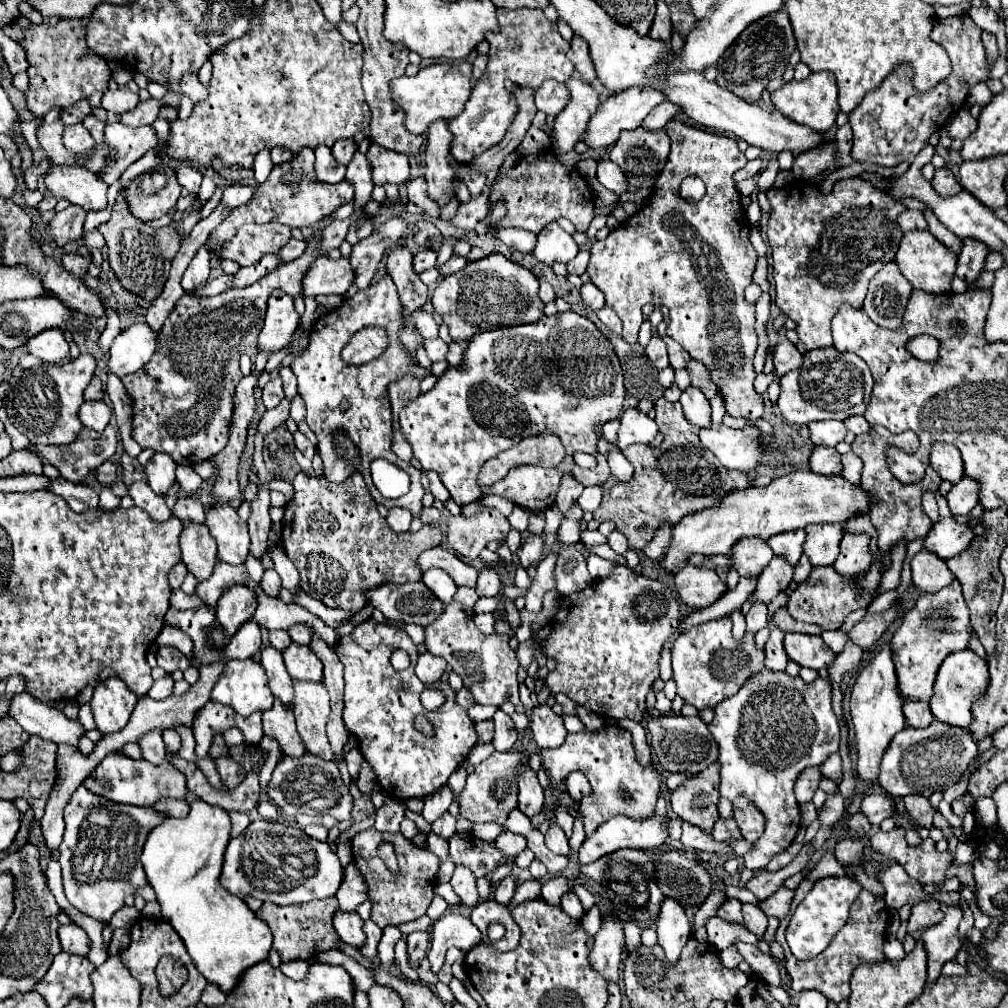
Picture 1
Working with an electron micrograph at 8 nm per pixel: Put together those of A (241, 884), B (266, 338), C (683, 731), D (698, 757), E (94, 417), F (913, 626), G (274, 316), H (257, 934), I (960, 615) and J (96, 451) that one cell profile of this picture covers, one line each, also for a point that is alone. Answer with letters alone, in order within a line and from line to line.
A
B G
C D
E
F I
H
J

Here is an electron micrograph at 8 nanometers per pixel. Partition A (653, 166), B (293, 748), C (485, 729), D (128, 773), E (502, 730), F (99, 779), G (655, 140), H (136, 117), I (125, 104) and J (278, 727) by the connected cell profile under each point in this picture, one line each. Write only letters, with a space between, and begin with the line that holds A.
A G
B J
C
D F
E
H
I

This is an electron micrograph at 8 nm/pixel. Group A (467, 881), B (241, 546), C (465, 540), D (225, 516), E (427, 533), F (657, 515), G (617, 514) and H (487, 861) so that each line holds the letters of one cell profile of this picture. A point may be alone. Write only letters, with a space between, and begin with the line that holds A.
A
B D
C
E
F G
H

